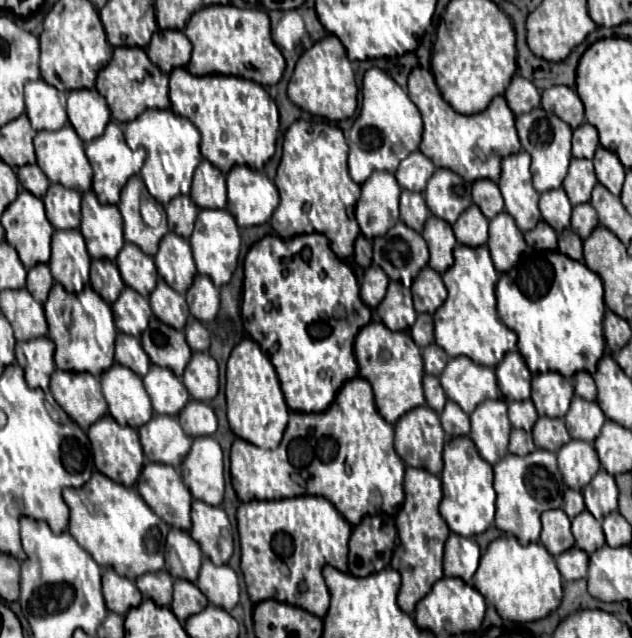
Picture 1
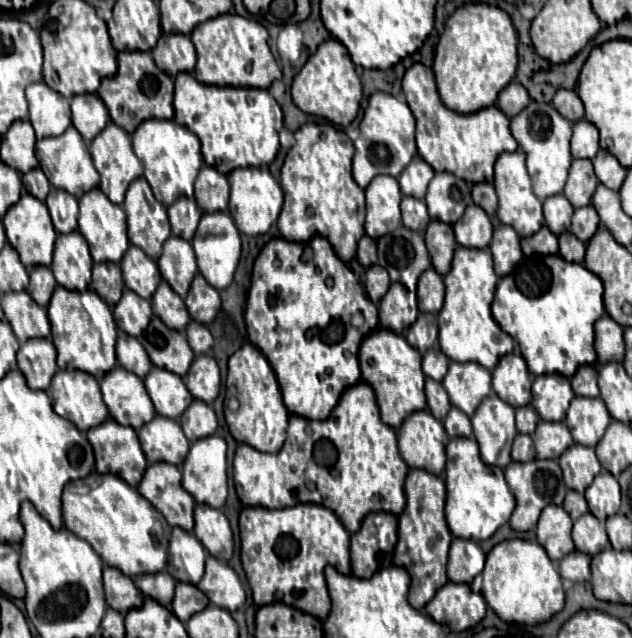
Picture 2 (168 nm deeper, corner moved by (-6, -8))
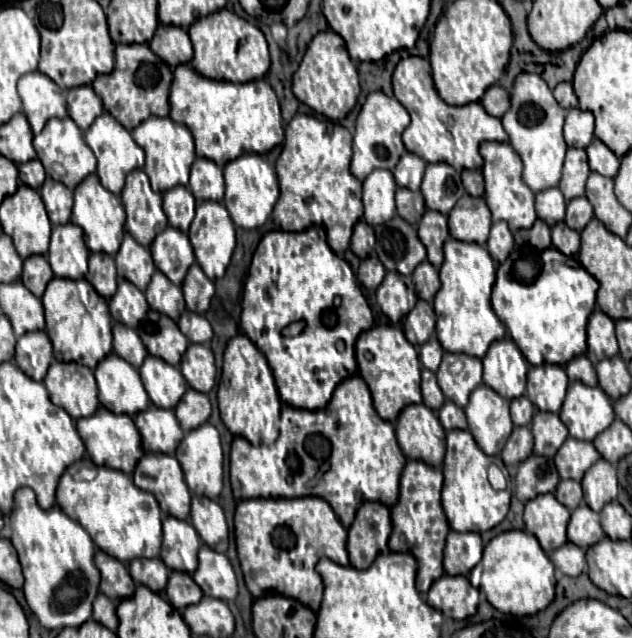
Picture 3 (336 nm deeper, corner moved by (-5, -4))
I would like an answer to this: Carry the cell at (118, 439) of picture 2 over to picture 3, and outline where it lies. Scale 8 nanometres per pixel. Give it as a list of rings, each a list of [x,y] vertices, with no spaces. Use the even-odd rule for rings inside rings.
[[[100,406],[92,416],[78,418],[76,428],[78,428],[78,434],[84,442],[90,458],[98,466],[108,466],[108,468],[116,468],[126,474],[132,474],[136,460],[140,460],[140,456],[144,454],[138,428],[134,424],[132,416],[128,416],[128,414],[114,414],[114,412],[108,412],[104,406]]]

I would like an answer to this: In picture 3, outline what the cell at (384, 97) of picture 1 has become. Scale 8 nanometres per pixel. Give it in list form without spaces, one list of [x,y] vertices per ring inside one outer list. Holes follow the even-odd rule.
[[[384,92],[368,94],[358,118],[356,118],[356,132],[354,132],[354,154],[352,154],[352,174],[358,180],[364,180],[372,170],[386,168],[392,170],[398,164],[398,158],[404,154],[402,132],[410,124],[410,116],[406,108],[396,100],[386,96]]]

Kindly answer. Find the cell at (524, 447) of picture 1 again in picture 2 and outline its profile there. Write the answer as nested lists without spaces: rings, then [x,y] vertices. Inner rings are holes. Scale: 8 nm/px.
[[[525,434],[517,436],[517,440],[513,442],[511,458],[517,460],[517,462],[525,462],[525,460],[533,460],[535,458],[535,446],[533,446],[531,436],[525,436]]]

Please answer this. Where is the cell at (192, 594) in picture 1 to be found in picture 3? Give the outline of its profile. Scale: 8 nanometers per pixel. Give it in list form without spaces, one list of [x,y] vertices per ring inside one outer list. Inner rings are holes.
[[[174,570],[170,572],[170,578],[168,578],[166,596],[174,608],[184,610],[188,604],[196,604],[202,598],[202,592],[190,574]]]

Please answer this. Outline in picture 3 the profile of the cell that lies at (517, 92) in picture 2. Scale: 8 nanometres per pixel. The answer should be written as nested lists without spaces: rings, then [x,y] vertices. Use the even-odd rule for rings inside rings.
[[[494,84],[494,86],[490,86],[490,88],[484,92],[480,104],[484,106],[484,110],[486,110],[490,116],[502,118],[502,114],[508,110],[508,90],[504,90],[504,88],[500,88],[498,84]]]

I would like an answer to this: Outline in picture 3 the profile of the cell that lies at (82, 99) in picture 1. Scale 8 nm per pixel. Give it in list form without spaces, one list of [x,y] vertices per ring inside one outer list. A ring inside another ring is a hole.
[[[78,86],[68,90],[68,116],[78,124],[78,128],[88,130],[88,124],[104,112],[100,98],[90,86]]]

